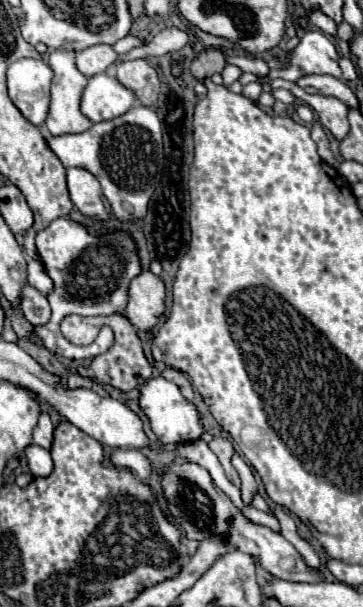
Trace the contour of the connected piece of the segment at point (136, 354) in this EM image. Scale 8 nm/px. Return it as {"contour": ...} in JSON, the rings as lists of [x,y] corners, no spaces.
{"contour":[[[112,313],[112,315],[108,315],[104,321],[106,321],[106,325],[110,325],[112,331],[114,331],[114,337],[116,337],[116,339],[114,339],[114,345],[112,345],[106,353],[94,357],[88,367],[82,367],[82,365],[80,365],[80,367],[78,367],[78,373],[80,373],[82,377],[94,379],[94,381],[98,381],[98,383],[102,383],[102,385],[110,385],[110,387],[114,387],[114,389],[118,389],[118,391],[122,391],[122,393],[128,393],[128,391],[132,391],[134,387],[142,385],[146,379],[150,379],[150,363],[146,361],[146,357],[144,357],[144,353],[142,353],[142,345],[140,345],[140,339],[138,339],[138,335],[136,335],[136,329],[128,323],[128,319],[124,319],[124,315]]]}

